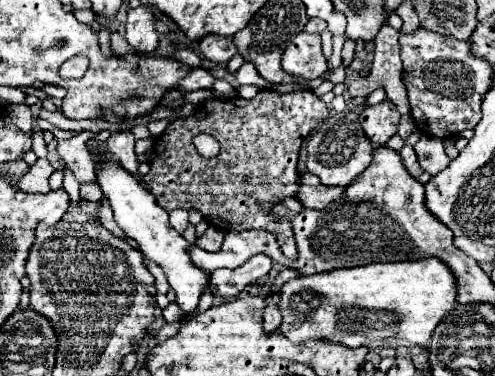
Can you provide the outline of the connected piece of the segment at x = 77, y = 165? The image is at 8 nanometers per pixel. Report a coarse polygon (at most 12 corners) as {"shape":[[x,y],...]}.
{"shape":[[78,133],[58,141],[58,155],[80,183],[96,183],[94,157],[86,139],[111,133]]}

